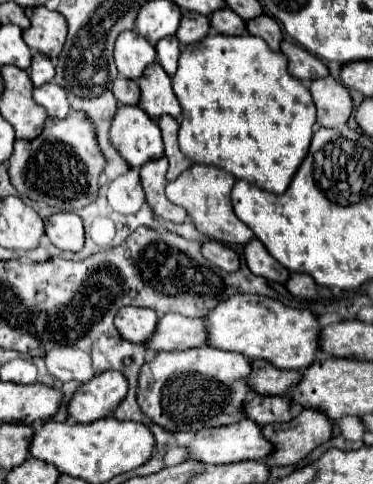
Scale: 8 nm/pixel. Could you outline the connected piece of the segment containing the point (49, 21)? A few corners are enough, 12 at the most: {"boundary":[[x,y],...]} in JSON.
{"boundary":[[47,7],[25,9],[23,31],[31,51],[55,59],[67,37],[67,21]]}

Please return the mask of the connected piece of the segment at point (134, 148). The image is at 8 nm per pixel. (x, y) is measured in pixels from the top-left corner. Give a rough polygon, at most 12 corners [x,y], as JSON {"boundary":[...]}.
{"boundary":[[119,107],[111,141],[131,167],[163,157],[161,129]]}

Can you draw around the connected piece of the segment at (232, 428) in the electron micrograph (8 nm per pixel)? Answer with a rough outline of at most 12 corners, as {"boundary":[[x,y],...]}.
{"boundary":[[251,419],[197,431],[185,447],[205,465],[263,461],[271,443]]}

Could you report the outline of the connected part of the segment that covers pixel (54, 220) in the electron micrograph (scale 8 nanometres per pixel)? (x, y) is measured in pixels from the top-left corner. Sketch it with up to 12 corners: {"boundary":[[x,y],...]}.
{"boundary":[[55,213],[45,221],[51,243],[63,251],[83,249],[83,219]]}

